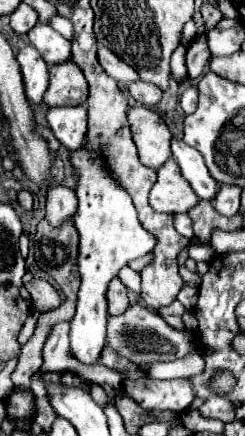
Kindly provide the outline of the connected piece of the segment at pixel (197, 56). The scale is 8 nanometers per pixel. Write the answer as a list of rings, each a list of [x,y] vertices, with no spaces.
[[[200,34],[194,38],[194,42],[188,48],[186,54],[186,66],[188,66],[188,78],[196,80],[202,76],[204,66],[210,62],[210,50],[206,44],[206,34]]]

